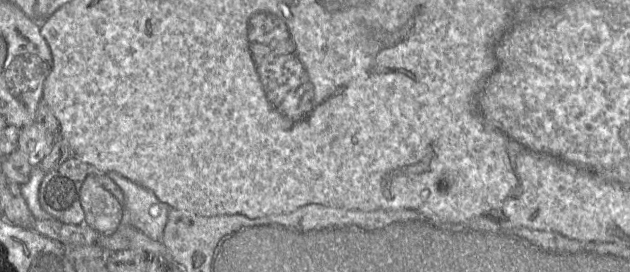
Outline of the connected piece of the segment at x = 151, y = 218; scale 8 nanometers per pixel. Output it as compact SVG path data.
M108 172L106 174L122 190L124 195L121 223L124 225L130 225L152 240L161 242L164 227L167 222L167 216L171 207L166 203L161 202L151 190L130 181L122 175L116 172Z

